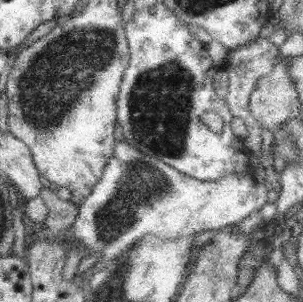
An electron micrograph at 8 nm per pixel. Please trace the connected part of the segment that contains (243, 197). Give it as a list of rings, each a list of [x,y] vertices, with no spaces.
[[[115,140],[113,155],[103,169],[101,180],[93,187],[91,194],[83,199],[83,203],[77,206],[78,213],[70,235],[81,243],[81,247],[87,248],[89,255],[99,253],[102,255],[100,260],[107,259],[111,263],[148,235],[157,239],[181,239],[206,231],[237,227],[251,213],[263,208],[268,201],[268,190],[269,186],[260,177],[251,175],[229,175],[215,182],[199,181],[177,172],[166,163],[155,161],[126,141]]]

